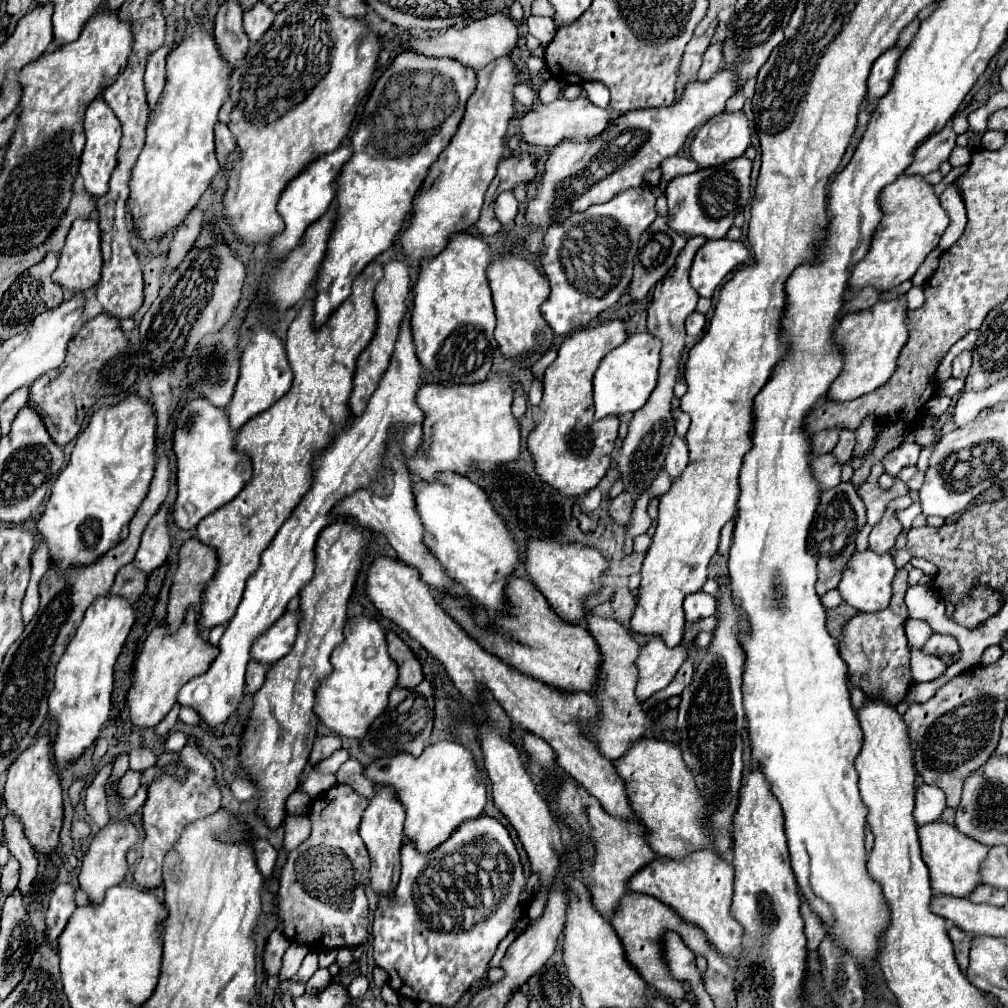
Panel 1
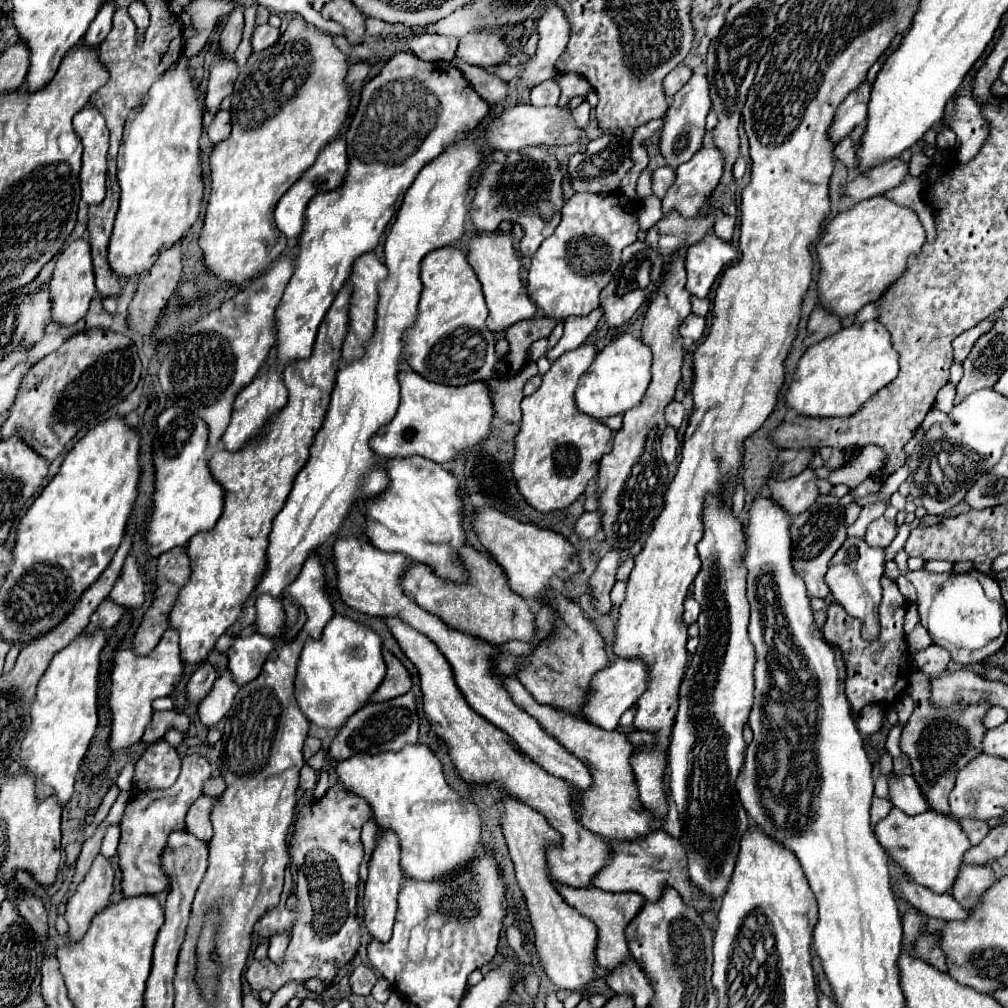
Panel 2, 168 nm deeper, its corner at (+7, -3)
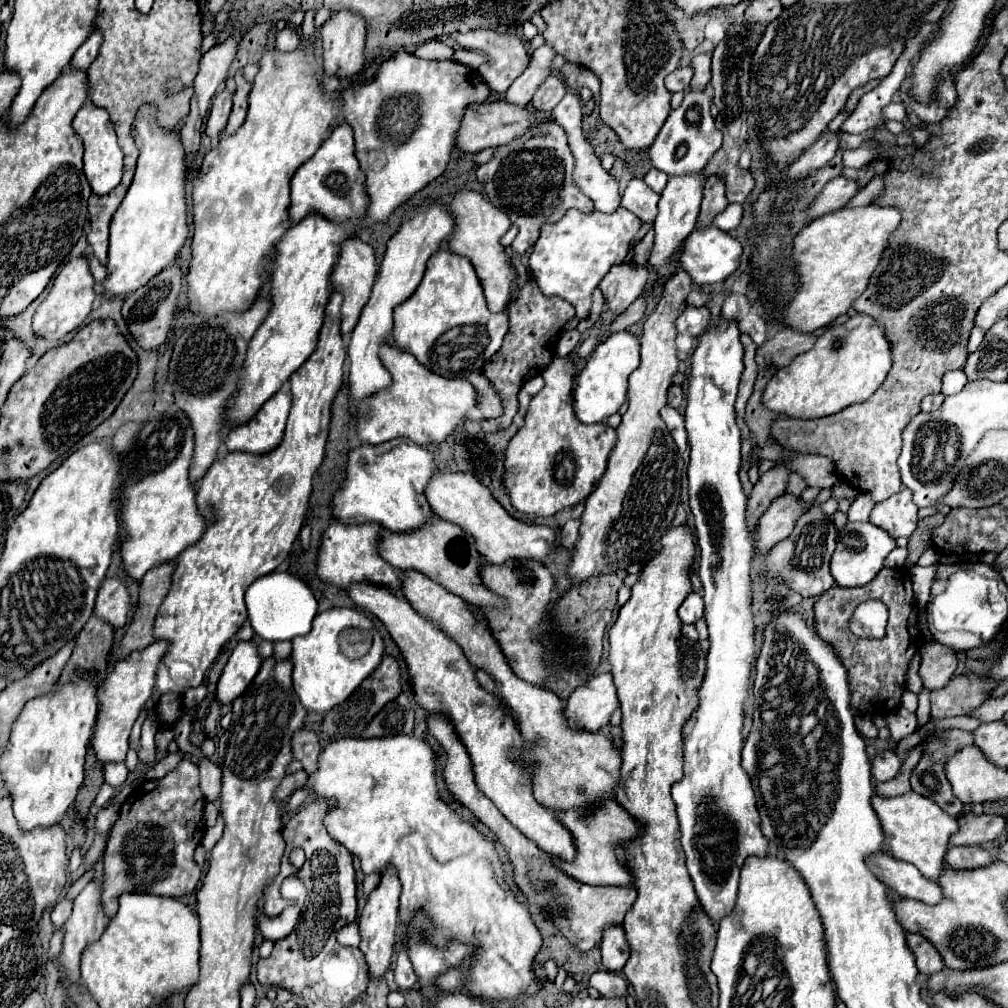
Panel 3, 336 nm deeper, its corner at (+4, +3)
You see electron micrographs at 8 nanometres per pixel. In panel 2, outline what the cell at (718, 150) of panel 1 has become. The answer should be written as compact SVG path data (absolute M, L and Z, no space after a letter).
M713 142L703 146L693 154L693 158L677 168L677 178L667 196L663 198L663 212L677 208L681 214L689 218L689 214L697 214L705 204L705 198L719 184L719 178L725 170L723 152L713 146Z

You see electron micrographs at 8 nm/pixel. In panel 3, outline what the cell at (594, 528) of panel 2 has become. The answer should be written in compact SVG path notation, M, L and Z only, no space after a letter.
M568 520L568 522L562 526L560 534L562 534L562 546L564 546L566 550L572 550L574 544L576 544L574 540L578 540L578 520Z

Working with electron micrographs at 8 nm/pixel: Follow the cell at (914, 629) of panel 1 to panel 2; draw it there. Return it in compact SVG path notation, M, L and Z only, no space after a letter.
M912 602L912 604L907 607L907 614L905 614L905 624L903 624L903 630L905 630L905 634L909 634L909 632L913 630L913 626L918 624L920 621L917 610L918 606L915 603L916 602Z

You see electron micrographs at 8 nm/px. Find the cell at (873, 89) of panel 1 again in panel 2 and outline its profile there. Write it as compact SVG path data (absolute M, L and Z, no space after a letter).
M869 80L861 82L859 88L855 88L845 100L843 104L837 108L835 114L835 122L831 126L831 140L837 144L843 136L847 136L857 124L865 122L867 118L867 102L869 102L869 92L871 92L871 84Z

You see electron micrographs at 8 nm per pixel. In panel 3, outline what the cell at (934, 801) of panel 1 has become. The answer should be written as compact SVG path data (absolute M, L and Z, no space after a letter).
M882 750L870 760L870 764L872 764L872 778L876 782L888 782L900 772L902 760L894 754L894 750Z

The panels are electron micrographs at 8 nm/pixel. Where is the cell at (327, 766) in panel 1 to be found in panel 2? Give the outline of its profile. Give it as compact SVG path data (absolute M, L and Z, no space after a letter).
M305 764L303 768L301 768L301 790L309 790L309 788L315 788L315 784L317 784L317 772L309 766L309 764Z

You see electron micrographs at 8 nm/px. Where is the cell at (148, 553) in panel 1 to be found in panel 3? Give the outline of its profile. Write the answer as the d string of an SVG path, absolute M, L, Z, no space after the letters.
M116 578L104 580L98 590L94 614L102 622L108 622L112 628L122 628L126 624L128 610L130 610L128 588Z

